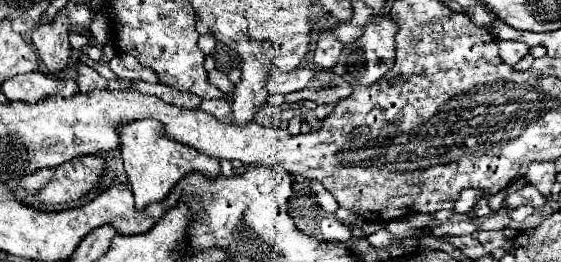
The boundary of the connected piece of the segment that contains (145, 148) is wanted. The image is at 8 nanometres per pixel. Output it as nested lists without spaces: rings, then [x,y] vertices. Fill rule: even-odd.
[[[135,120],[127,122],[119,130],[121,138],[121,156],[125,162],[127,182],[135,196],[135,208],[145,208],[151,202],[159,202],[169,194],[169,190],[181,180],[187,172],[203,172],[211,178],[219,176],[221,166],[217,158],[207,158],[205,154],[199,154],[193,146],[183,146],[171,138],[167,138],[163,124],[155,120]]]

